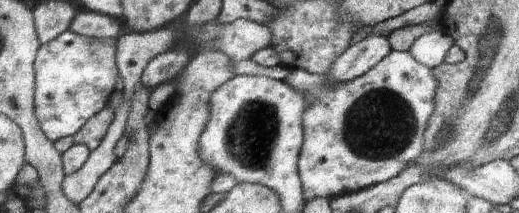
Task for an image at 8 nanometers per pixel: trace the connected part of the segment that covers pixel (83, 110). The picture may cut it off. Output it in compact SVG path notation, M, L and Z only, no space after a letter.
M69 29L51 42L41 45L35 61L36 117L46 137L53 143L66 136L73 136L90 117L96 115L115 92L115 81L120 76L116 64L116 39L87 38Z

